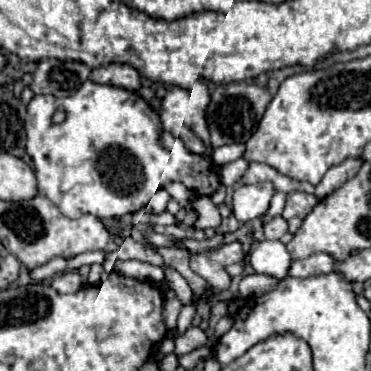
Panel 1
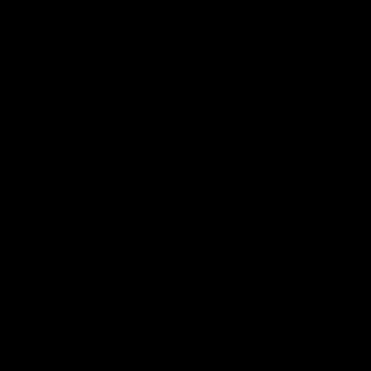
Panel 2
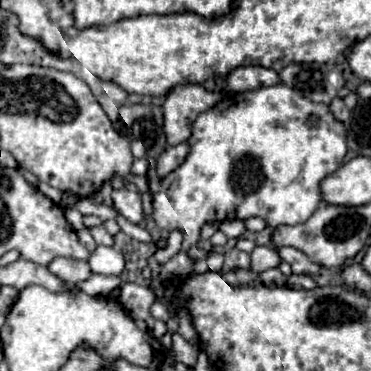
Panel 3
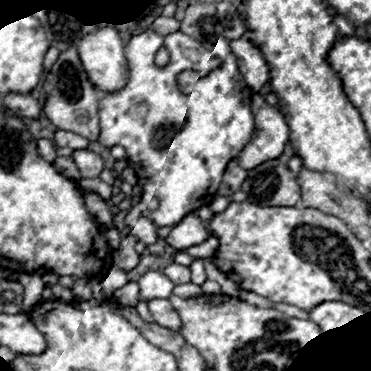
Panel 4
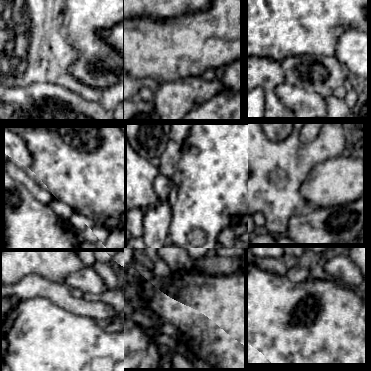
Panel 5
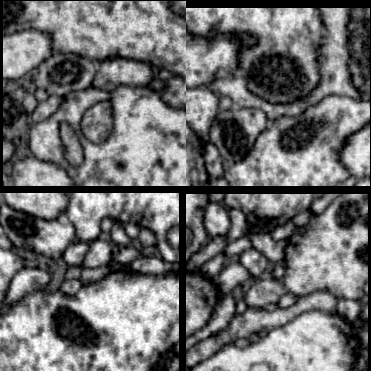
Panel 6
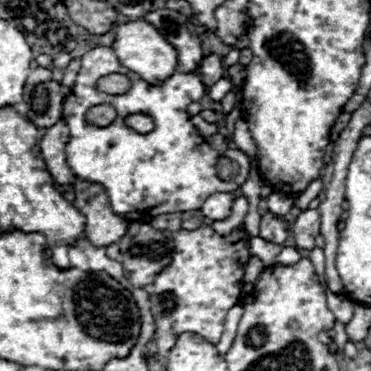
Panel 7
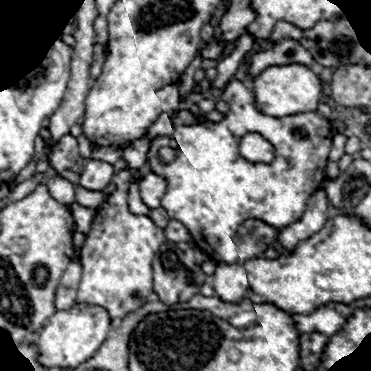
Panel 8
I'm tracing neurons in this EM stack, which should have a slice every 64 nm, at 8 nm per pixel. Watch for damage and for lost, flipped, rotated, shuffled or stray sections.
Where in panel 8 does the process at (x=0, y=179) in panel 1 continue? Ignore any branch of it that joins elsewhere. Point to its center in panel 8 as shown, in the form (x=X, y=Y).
(x=281, y=90)

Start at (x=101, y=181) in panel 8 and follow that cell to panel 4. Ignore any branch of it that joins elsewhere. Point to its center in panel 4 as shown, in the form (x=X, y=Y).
(x=179, y=275)

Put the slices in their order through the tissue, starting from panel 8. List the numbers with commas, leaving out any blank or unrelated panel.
8, 7, 6, 5, 4, 3, 1

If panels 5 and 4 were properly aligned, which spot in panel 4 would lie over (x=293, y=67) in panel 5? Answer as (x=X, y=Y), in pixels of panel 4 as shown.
(x=232, y=27)

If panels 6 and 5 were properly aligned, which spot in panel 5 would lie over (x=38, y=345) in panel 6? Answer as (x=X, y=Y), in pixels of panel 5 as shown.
(x=328, y=336)

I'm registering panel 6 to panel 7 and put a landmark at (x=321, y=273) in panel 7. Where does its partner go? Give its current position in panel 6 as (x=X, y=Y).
(x=306, y=298)

